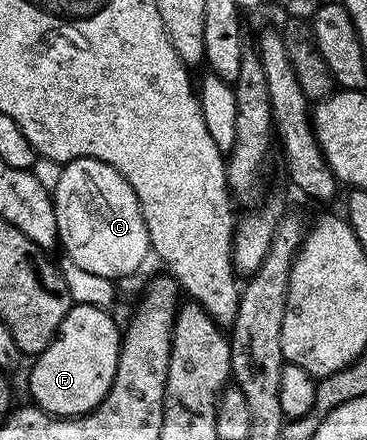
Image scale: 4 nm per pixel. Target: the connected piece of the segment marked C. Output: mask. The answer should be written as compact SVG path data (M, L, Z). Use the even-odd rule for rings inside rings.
M76 159L64 164L61 168L59 185L52 191L55 221L57 222L57 238L64 258L75 261L79 269L87 269L87 273L95 273L110 281L118 281L124 275L137 271L145 258L150 258L149 234L143 221L143 213L139 209L139 201L135 197L135 189L123 181L123 177L111 165L94 159Z

